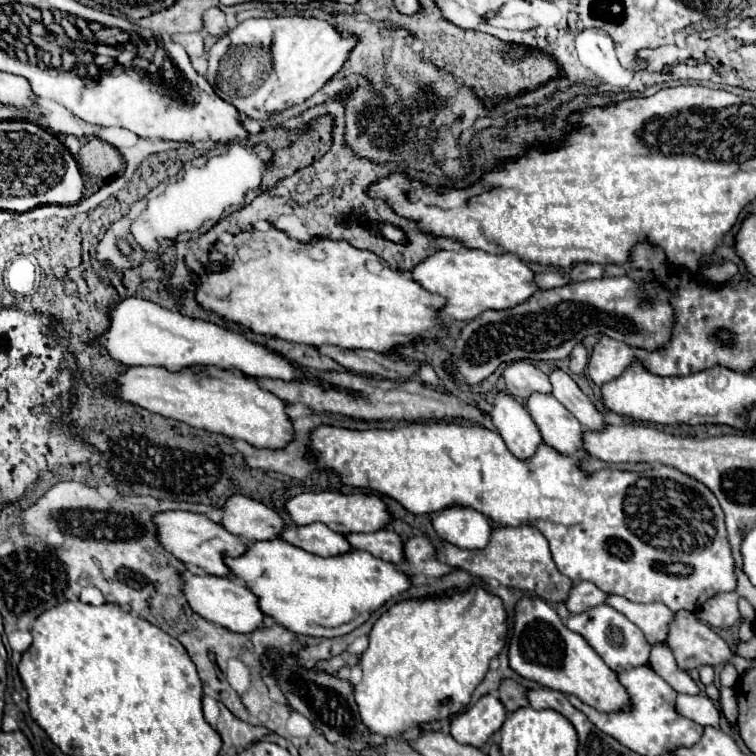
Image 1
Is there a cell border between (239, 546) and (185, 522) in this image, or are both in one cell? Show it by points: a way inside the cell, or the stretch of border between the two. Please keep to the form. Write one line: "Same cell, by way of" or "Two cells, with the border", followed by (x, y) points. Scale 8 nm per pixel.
Same cell, by way of (226, 537)

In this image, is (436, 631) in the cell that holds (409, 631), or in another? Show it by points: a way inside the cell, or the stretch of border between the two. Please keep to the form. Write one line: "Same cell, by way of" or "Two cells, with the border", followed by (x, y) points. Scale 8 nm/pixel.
Same cell, by way of (418, 625), (433, 631)

